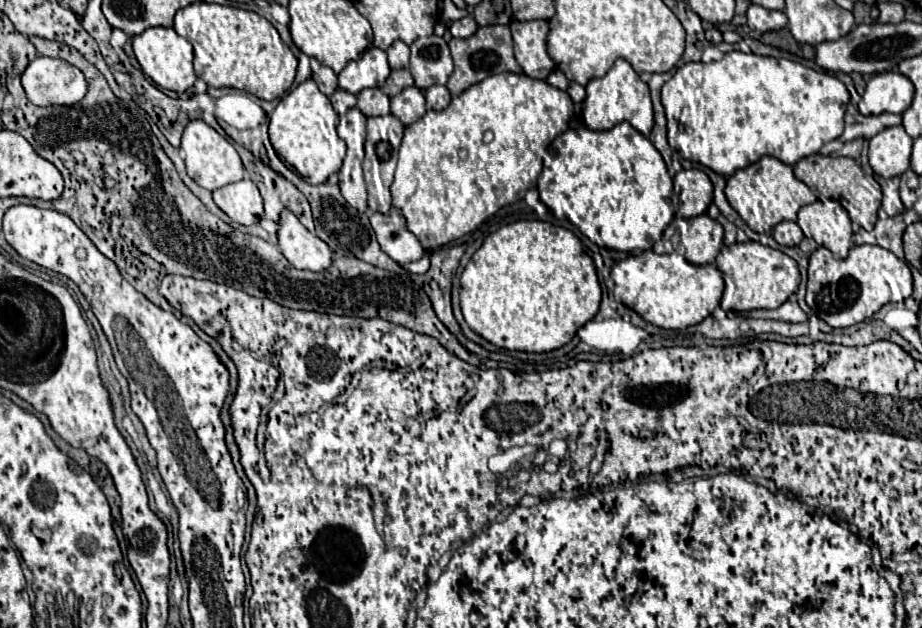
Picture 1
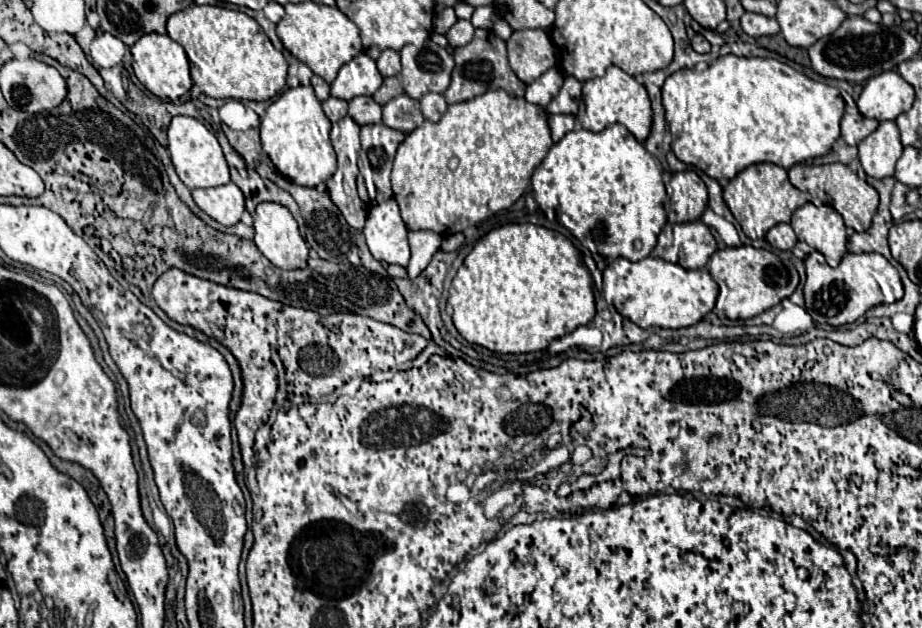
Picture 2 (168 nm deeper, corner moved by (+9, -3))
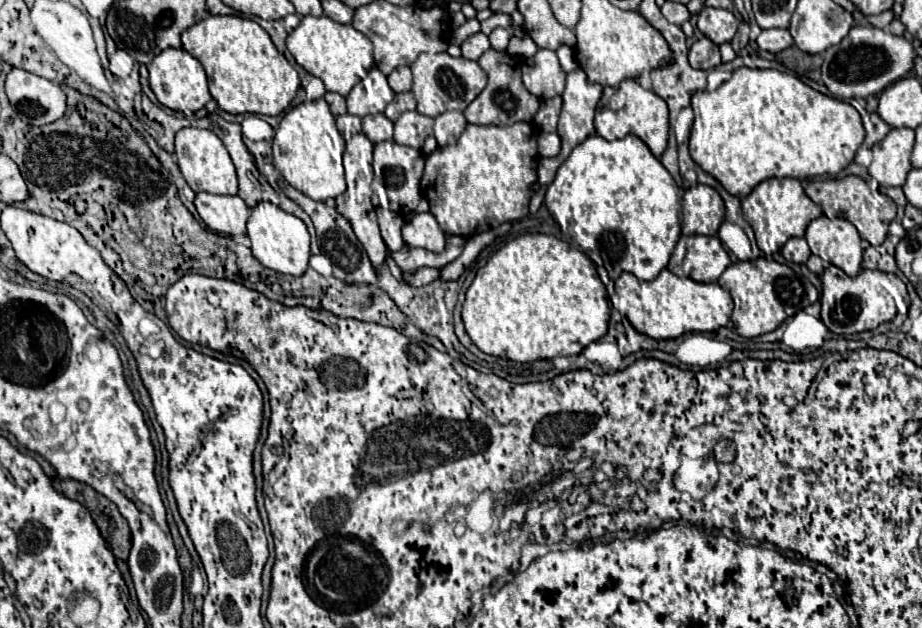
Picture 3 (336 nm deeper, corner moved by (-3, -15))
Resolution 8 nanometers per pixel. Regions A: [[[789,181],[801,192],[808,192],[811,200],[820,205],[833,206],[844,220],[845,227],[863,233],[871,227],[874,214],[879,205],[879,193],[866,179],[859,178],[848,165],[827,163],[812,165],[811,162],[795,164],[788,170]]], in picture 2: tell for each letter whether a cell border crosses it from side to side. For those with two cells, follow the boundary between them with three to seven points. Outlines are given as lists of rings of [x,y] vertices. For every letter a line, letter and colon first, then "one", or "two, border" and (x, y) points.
A: one

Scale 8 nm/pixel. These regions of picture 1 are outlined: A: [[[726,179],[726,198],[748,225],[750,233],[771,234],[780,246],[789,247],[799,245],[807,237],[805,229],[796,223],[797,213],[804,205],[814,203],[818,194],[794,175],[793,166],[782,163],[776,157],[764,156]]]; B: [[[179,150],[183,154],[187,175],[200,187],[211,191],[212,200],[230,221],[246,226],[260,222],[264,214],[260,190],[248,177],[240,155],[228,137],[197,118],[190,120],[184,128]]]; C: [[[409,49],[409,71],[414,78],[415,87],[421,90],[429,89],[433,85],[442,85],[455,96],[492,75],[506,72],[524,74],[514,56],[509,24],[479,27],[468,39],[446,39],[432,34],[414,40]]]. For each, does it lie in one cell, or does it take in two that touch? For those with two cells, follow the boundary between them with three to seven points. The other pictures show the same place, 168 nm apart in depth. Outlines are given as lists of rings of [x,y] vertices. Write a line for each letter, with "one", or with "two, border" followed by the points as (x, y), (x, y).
A: two, border (795, 222), (793, 220), (782, 220), (771, 231), (771, 234)
B: two, border (247, 177), (224, 184), (211, 192)
C: two, border (448, 39), (447, 47), (451, 55), (453, 70), (446, 81), (446, 85)

